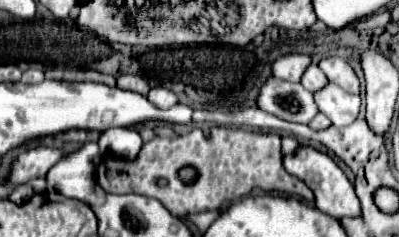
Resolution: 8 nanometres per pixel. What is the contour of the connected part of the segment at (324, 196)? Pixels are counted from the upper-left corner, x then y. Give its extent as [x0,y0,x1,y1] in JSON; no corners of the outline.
[284,145,360,217]

